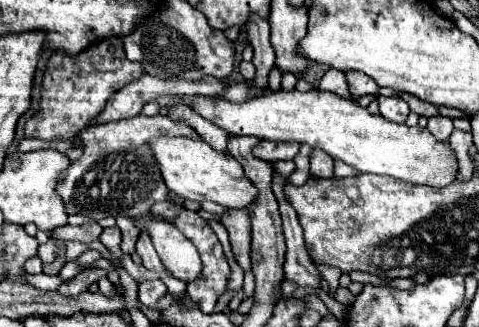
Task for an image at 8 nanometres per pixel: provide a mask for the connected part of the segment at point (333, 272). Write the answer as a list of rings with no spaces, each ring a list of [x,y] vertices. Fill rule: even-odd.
[[[315,263],[315,265],[317,265],[317,269],[323,273],[323,279],[329,283],[329,287],[331,287],[329,295],[333,297],[333,295],[335,295],[335,289],[339,287],[339,277],[341,277],[341,271],[339,271],[337,267],[329,267],[329,265],[323,265],[323,263]]]

